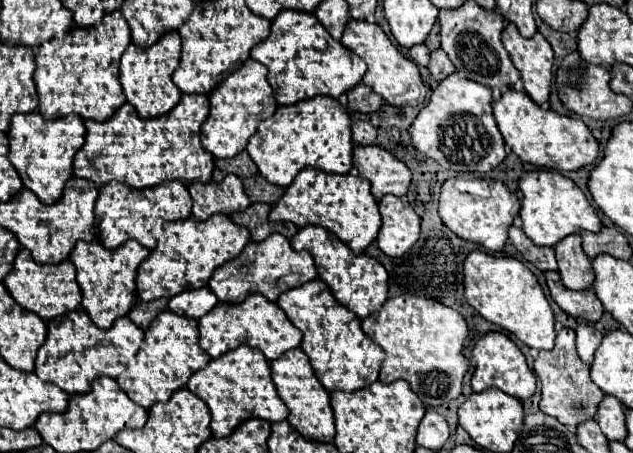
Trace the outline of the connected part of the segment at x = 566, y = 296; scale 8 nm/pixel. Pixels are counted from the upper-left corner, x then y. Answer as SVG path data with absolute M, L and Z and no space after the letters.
M545 273L551 299L571 317L595 323L603 315L603 303L597 299L595 291L569 291L563 287L557 273Z

